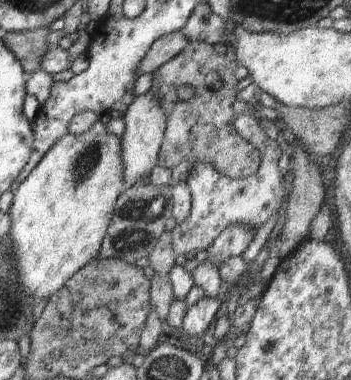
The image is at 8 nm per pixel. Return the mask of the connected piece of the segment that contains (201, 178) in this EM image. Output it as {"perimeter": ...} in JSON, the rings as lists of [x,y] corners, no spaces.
{"perimeter":[[[271,141],[271,151],[261,149],[261,165],[257,171],[244,178],[231,179],[221,174],[211,164],[195,161],[186,179],[192,195],[190,214],[183,223],[177,224],[171,231],[172,244],[177,256],[183,254],[191,256],[209,249],[221,231],[233,224],[243,224],[257,232],[262,223],[275,215],[285,195],[284,180],[277,164],[284,147],[284,141]]]}

